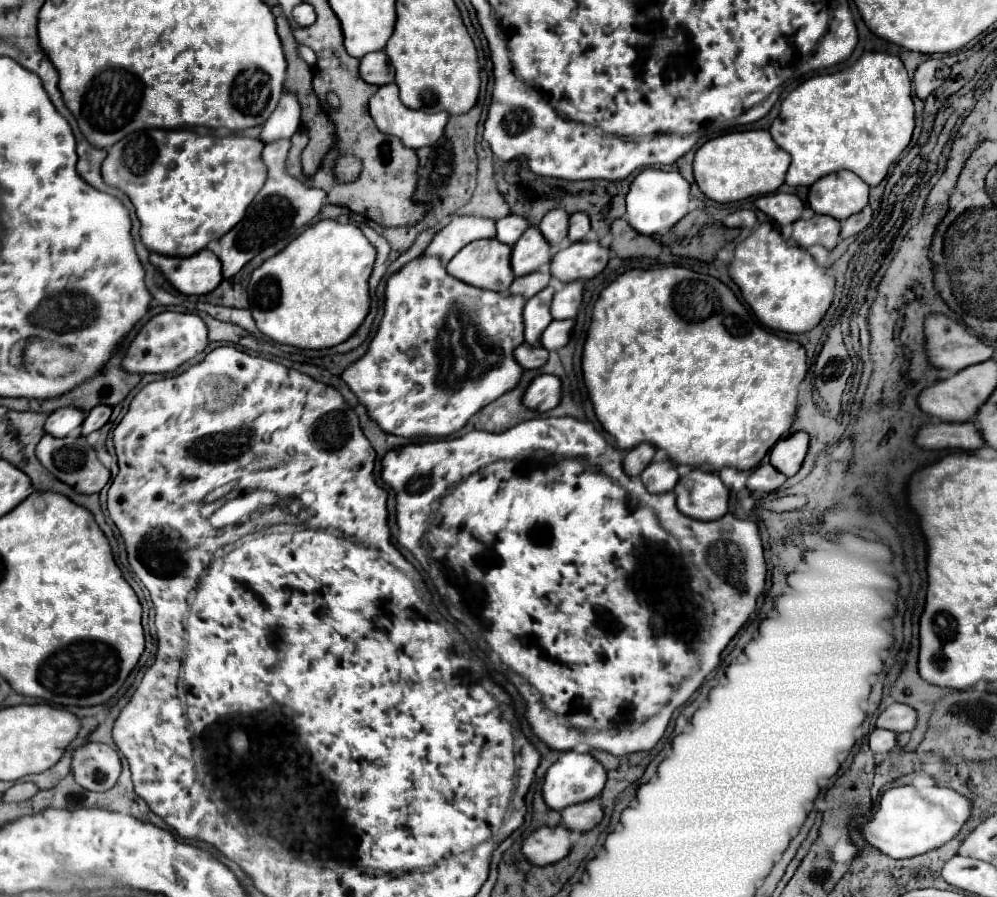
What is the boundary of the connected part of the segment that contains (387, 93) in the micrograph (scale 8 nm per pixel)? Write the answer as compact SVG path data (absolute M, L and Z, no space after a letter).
M389 83L389 85L383 85L377 89L377 93L369 99L369 113L377 125L377 129L385 135L393 135L393 137L399 137L401 143L405 147L411 147L411 149L421 149L421 147L431 147L441 135L443 135L443 129L445 129L445 123L449 119L447 113L423 113L423 111L415 111L415 109L409 109L405 107L401 101L399 101L399 91L397 91L397 85L395 83Z

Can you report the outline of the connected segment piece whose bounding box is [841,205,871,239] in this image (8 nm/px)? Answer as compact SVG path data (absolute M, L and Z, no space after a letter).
M867 205L863 211L859 211L857 215L843 221L841 237L845 239L845 237L851 237L851 235L857 235L859 231L863 231L869 225L869 221L871 221L871 207Z

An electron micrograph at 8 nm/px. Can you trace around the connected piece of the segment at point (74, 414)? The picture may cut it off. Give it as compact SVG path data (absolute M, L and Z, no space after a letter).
M59 407L45 421L45 431L57 437L67 437L73 429L83 423L83 411L77 407Z

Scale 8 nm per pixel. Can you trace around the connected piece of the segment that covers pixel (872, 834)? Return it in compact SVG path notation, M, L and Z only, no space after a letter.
M893 787L879 799L879 809L861 827L867 843L893 859L907 859L939 849L951 841L973 813L973 801L951 787Z

